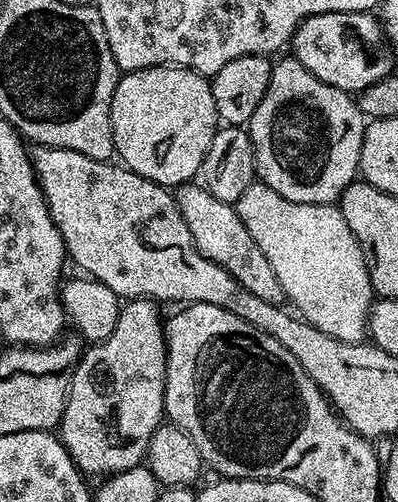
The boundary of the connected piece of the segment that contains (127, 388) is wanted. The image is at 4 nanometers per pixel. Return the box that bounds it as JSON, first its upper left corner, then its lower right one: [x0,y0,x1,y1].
[60,299,166,479]

